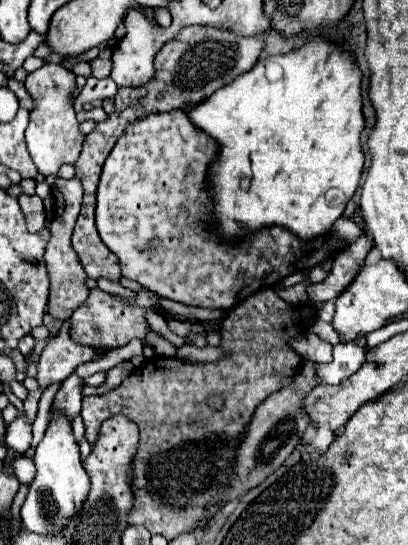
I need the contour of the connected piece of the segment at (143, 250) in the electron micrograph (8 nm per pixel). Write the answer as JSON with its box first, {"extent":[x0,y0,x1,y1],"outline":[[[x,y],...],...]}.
{"extent":[95,112,337,310],"outline":[[[167,112],[167,114],[153,114],[153,116],[147,116],[143,120],[137,120],[135,124],[131,124],[123,136],[117,140],[117,144],[113,146],[109,158],[105,160],[105,166],[103,166],[103,172],[101,172],[101,180],[99,180],[99,188],[97,188],[97,214],[95,214],[95,222],[97,222],[97,230],[99,230],[99,236],[101,240],[105,242],[105,246],[119,258],[121,262],[121,274],[127,278],[127,280],[133,280],[133,282],[139,282],[143,284],[145,288],[149,288],[151,292],[155,292],[157,296],[161,298],[169,298],[169,300],[175,300],[175,302],[181,302],[181,304],[189,304],[189,306],[201,306],[201,308],[219,308],[219,310],[231,310],[235,304],[239,304],[241,300],[245,300],[251,292],[257,292],[261,288],[273,288],[277,286],[287,274],[293,274],[293,272],[303,272],[303,270],[311,270],[313,266],[319,266],[323,260],[327,260],[329,256],[335,256],[337,254],[337,242],[327,234],[323,238],[315,238],[315,240],[299,240],[297,236],[293,236],[291,232],[279,228],[279,226],[273,226],[269,230],[259,230],[255,236],[247,236],[243,240],[243,244],[235,246],[235,244],[229,244],[229,242],[223,242],[219,240],[219,236],[215,232],[209,232],[209,194],[207,194],[207,188],[205,188],[205,170],[209,166],[209,162],[213,160],[215,156],[215,142],[211,140],[211,136],[207,136],[203,130],[195,128],[187,114],[185,112]]]}

